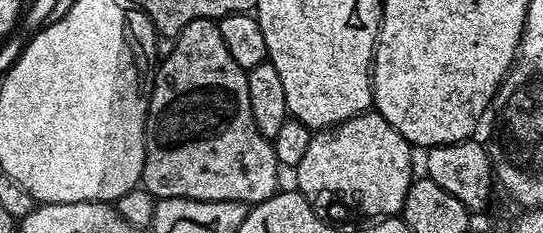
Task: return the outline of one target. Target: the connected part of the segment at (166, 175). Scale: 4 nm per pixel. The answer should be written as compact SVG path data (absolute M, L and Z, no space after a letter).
M201 18L192 20L181 32L180 36L173 39L171 48L161 59L162 63L158 66L158 75L155 73L152 78L150 88L150 107L146 113L146 159L142 169L141 185L149 194L159 198L191 198L192 200L212 200L213 202L244 202L247 204L257 204L268 200L279 189L278 157L274 151L274 143L271 139L265 138L256 128L256 120L252 120L252 104L248 104L248 80L247 71L232 60L228 48L224 44L224 39L220 37L220 28L217 21L212 18Z

